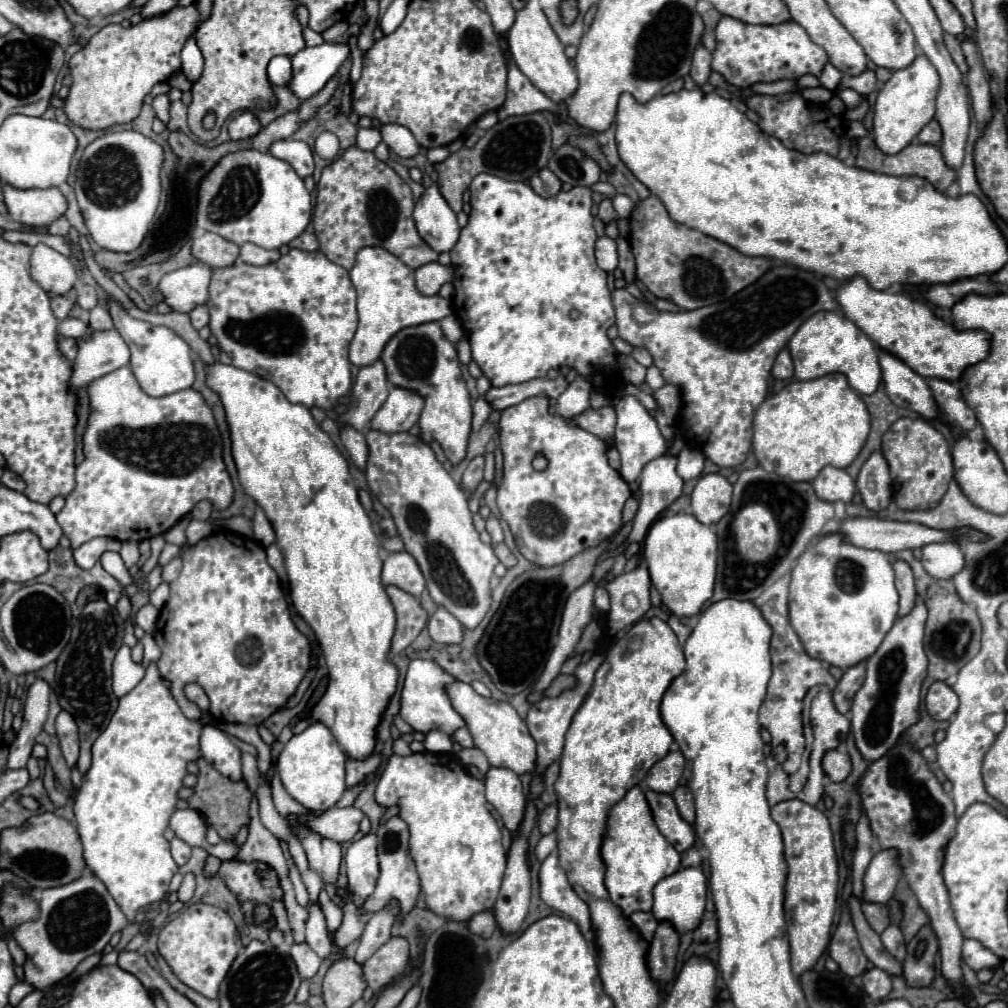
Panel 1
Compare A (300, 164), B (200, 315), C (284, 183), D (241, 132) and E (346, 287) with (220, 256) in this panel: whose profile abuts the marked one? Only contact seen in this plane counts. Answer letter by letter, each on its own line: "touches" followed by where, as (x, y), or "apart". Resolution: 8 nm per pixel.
A: apart
B: apart
C: touches (225, 238)
D: apart
E: touches (226, 266)

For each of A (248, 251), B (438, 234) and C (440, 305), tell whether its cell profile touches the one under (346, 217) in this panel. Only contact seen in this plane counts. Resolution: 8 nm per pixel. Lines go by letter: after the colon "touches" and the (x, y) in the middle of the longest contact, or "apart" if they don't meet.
A: apart
B: touches (418, 231)
C: touches (386, 250)

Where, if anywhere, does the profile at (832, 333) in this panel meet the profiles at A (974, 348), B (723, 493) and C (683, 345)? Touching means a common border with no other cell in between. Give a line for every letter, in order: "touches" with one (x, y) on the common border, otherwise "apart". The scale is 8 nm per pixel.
A: touches (860, 328)
B: apart
C: touches (808, 318)

